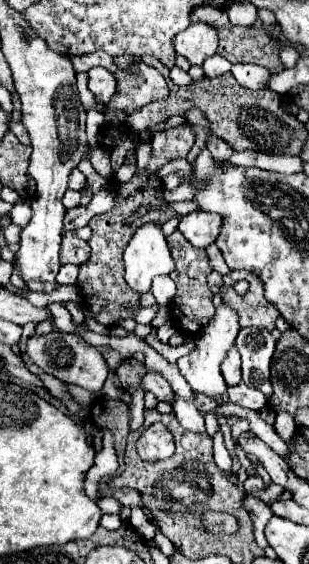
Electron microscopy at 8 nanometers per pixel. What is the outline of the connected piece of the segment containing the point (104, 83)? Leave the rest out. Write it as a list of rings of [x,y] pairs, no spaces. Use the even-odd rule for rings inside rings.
[[[94,67],[88,71],[88,89],[94,93],[96,103],[100,103],[106,109],[112,97],[118,93],[118,83],[108,69]]]

